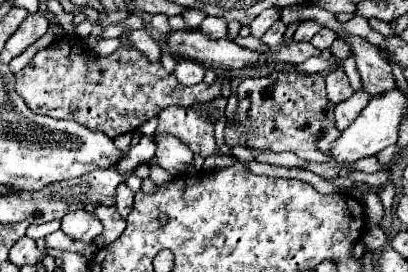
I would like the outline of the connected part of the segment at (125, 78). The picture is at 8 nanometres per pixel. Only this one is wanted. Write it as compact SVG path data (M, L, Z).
M74 36L60 38L40 48L32 62L16 74L16 92L28 96L28 108L36 114L74 120L88 130L98 130L108 138L116 138L134 132L168 106L192 106L194 102L218 98L226 80L232 78L218 76L214 84L198 82L196 86L180 86L174 74L168 74L160 62L150 62L136 48L118 48L108 56L94 58L84 40Z

